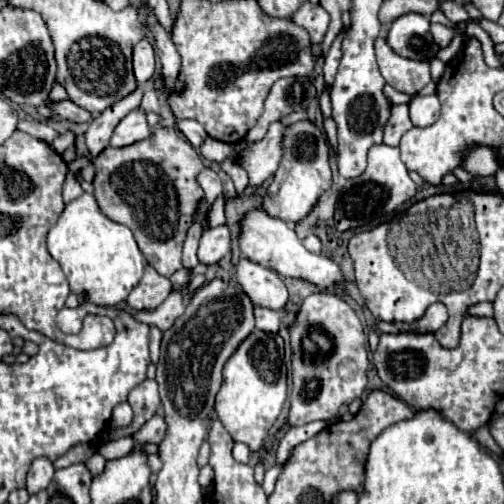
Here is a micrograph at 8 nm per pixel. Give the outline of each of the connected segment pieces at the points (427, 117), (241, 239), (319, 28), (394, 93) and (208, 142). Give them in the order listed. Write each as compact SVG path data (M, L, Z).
M416 94L416 96L412 96L410 118L412 118L414 126L434 124L438 120L438 114L440 114L440 102L438 102L436 94L428 94L428 96Z
M254 208L248 210L242 218L240 218L240 234L238 234L238 246L244 258L272 268L276 272L280 272L282 276L290 276L290 278L302 278L308 280L320 288L330 288L340 280L340 268L326 256L322 254L312 254L304 248L302 240L296 236L296 232L280 218L272 218L268 216L268 212L264 208Z
M304 2L300 6L300 10L292 16L292 22L306 28L308 34L310 34L310 40L314 44L320 44L326 30L328 30L328 24L330 24L330 16L328 12L320 6L320 4L310 4L310 2Z
M384 86L384 94L388 96L388 100L392 102L392 104L408 104L410 102L410 96L408 94L404 94L404 92L398 92L398 90L394 90L392 86Z
M206 138L204 144L200 146L200 154L210 162L224 160L224 156L228 156L228 152L230 152L230 146L226 142L220 142L214 138Z

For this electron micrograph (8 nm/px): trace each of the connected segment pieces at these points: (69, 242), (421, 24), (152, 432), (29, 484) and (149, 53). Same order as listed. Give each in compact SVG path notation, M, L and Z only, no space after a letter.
M82 194L66 204L58 222L48 232L48 252L66 274L70 290L84 302L98 306L116 306L126 300L130 290L140 282L146 266L146 258L142 256L132 230L106 218L92 194Z
M408 12L396 18L388 30L386 42L396 54L406 58L432 60L436 56L436 46L430 38L430 22L416 12Z
M156 414L152 420L148 420L138 432L136 432L136 436L140 436L140 440L144 440L144 442L154 442L154 444L160 444L162 440L164 440L164 436L166 436L166 430L168 430L168 424L166 424L166 420L164 420L164 416L160 416L160 414Z
M36 458L32 462L28 478L26 478L26 490L32 494L32 492L38 492L40 488L46 488L52 482L52 476L54 476L52 460Z
M140 40L134 46L134 76L136 76L138 84L144 84L144 82L152 80L154 72L156 72L154 48L148 40Z

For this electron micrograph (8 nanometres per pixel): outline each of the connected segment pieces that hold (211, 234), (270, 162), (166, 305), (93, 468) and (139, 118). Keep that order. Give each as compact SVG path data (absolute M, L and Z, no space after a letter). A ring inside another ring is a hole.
M226 226L204 230L198 248L198 262L206 266L218 264L228 252L230 252L230 230Z
M272 122L266 136L256 144L242 142L244 148L248 148L248 156L244 156L244 164L248 164L248 176L252 186L260 186L276 172L284 154L286 130L288 130L286 124Z
M172 290L172 294L154 310L142 310L142 312L136 312L134 318L148 324L148 326L156 326L160 328L162 332L168 330L174 320L178 316L184 314L184 304L182 304L182 294L178 290Z
M94 452L88 460L86 460L86 466L88 470L96 476L96 472L102 472L104 470L104 464L106 464L106 458L100 454L100 452Z
M136 108L120 120L120 124L116 126L116 130L110 138L110 146L122 148L122 146L140 142L148 136L150 136L150 128L148 128L148 122L146 122L146 112L142 108Z

